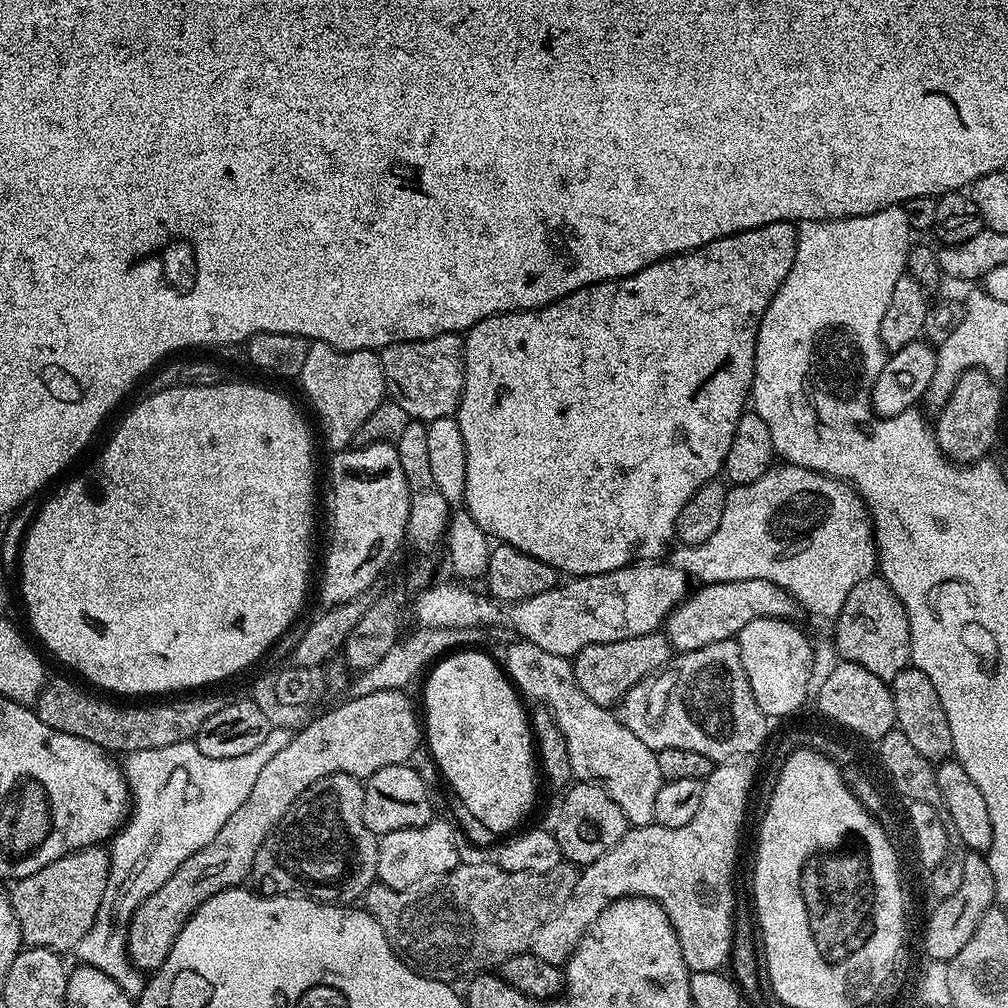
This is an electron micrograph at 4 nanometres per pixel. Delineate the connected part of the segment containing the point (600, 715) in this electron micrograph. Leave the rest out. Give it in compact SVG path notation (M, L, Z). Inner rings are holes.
M517 639L516 644L508 648L508 653L502 659L506 675L513 685L529 701L541 700L543 707L550 710L550 715L556 719L556 724L562 730L566 750L570 750L570 766L573 777L577 781L586 784L601 784L618 802L618 810L628 819L629 825L641 828L654 821L654 802L658 799L658 790L662 783L660 771L658 770L658 758L656 752L642 742L642 738L637 738L635 734L630 734L626 726L617 718L615 711L609 710L605 705L594 702L582 694L582 690L576 684L576 676L572 672L573 661L567 656L550 654L550 650L542 650L542 646L534 646L528 640Z

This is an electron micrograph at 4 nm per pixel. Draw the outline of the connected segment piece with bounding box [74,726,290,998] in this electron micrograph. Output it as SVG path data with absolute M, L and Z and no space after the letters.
M272 726L260 746L248 754L232 758L208 758L202 754L199 746L187 740L174 746L158 746L158 750L130 752L123 757L122 771L128 781L130 815L110 841L112 861L106 894L102 898L102 906L98 906L94 926L86 930L86 938L78 942L74 949L74 956L77 956L80 964L89 964L91 968L102 970L102 974L114 978L127 996L139 998L143 994L145 973L135 968L128 957L128 923L134 910L138 910L140 903L150 898L150 894L154 894L154 890L158 890L158 886L162 886L162 882L166 882L166 878L170 878L170 874L174 874L174 870L178 870L178 866L182 866L190 854L198 854L198 850L202 850L202 846L206 846L210 838L214 838L214 834L226 826L226 818L230 818L230 814L234 814L234 810L246 802L250 786L254 786L258 773L265 768L266 762L270 762L270 758L274 758L274 754L278 754L278 750L282 750L282 746L286 746L289 735L289 729Z

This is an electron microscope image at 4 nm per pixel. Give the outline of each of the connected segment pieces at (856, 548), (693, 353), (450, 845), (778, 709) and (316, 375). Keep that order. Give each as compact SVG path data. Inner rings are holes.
M781 463L769 468L762 478L758 478L758 482L737 484L729 487L727 493L718 530L701 545L680 546L676 553L671 553L670 563L688 573L693 581L717 584L762 578L762 582L782 586L782 590L790 593L806 612L835 618L840 615L850 590L877 571L876 541L870 513L851 484L835 480L833 476L824 476L821 472L806 470L802 466Z
M777 220L774 224L764 224L761 228L751 228L749 232L739 232L733 236L723 236L714 242L710 242L701 248L695 248L692 252L679 252L677 256L668 256L664 260L654 262L642 270L638 270L629 276L623 276L621 280L603 280L601 284L587 284L585 288L579 288L577 292L571 292L553 304L544 308L531 308L529 312L506 312L503 316L491 316L482 322L478 322L469 328L463 337L464 342L464 392L460 395L460 406L456 409L454 417L460 424L462 439L465 442L466 452L466 480L463 507L468 510L474 522L478 524L484 533L495 538L501 544L509 544L542 562L546 562L557 573L567 574L569 577L593 576L610 570L627 568L633 562L656 562L661 559L664 551L669 551L668 543L674 540L676 535L676 523L682 508L690 502L690 498L699 488L709 480L715 480L721 475L724 467L724 459L730 450L730 442L734 438L734 430L738 426L738 418L746 410L752 391L752 379L754 378L754 362L756 361L756 335L758 326L766 314L766 306L774 298L776 291L782 286L786 274L790 274L790 266L794 266L794 254L796 253L797 225L787 220Z
M433 818L420 828L398 829L381 835L378 840L376 880L394 890L406 892L431 877L454 871L462 862L460 848L456 845L458 832L447 819L445 820Z
M758 618L742 626L738 637L742 666L754 690L754 702L765 716L792 716L804 703L809 703L808 687L812 684L812 644L792 620Z
M309 343L306 363L302 366L298 383L304 387L304 392L308 395L317 418L320 419L324 440L332 447L333 453L343 452L351 445L354 434L358 434L358 426L362 426L362 422L366 422L366 418L370 418L370 414L374 414L374 410L378 410L378 406L386 399L382 362L379 355L370 348L342 352L339 348L331 348L328 344Z

